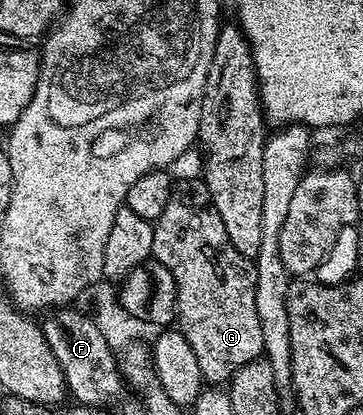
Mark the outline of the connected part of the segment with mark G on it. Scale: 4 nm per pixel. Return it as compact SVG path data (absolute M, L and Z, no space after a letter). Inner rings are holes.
M202 178L177 181L164 214L153 225L153 259L171 271L178 287L177 331L188 338L203 381L210 386L229 385L236 370L263 355L264 334L256 315L256 274L251 257L232 246Z

